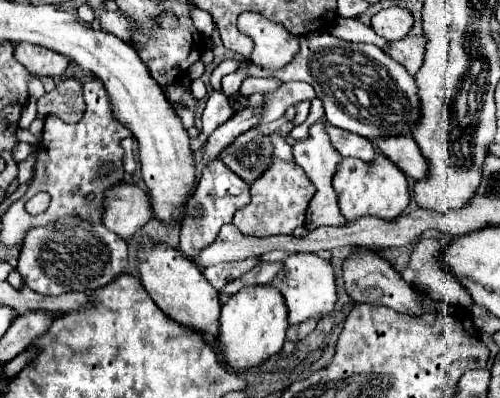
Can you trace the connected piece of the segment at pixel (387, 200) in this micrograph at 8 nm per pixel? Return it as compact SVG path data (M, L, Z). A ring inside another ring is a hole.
M383 153L377 155L375 163L363 163L359 159L343 159L341 165L337 167L337 173L333 175L333 189L337 193L339 211L345 215L347 221L363 215L395 219L409 205L407 177Z

